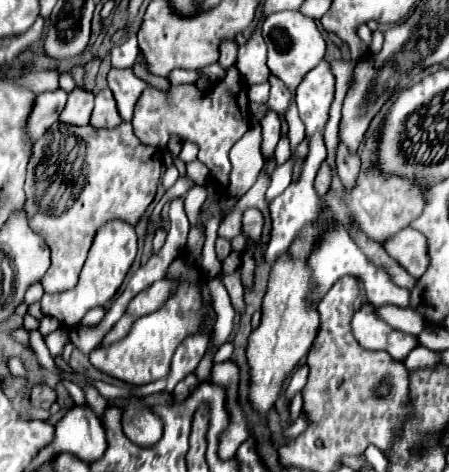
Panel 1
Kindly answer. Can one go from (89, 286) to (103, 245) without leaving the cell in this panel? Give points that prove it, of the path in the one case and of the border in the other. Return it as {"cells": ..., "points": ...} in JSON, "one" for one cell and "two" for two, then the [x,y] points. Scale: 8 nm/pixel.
{"cells":"one","points":[[94,266]]}

